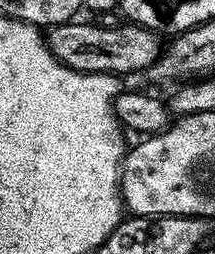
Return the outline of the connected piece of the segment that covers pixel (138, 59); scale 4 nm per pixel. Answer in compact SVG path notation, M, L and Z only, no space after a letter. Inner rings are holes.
M72 20L61 26L50 27L45 34L47 46L57 61L77 72L124 76L123 74L131 74L134 70L146 72L159 59L161 38L153 30L146 30L145 27L134 24L127 24L127 27L124 25L118 29L105 28L91 20L79 21Z

